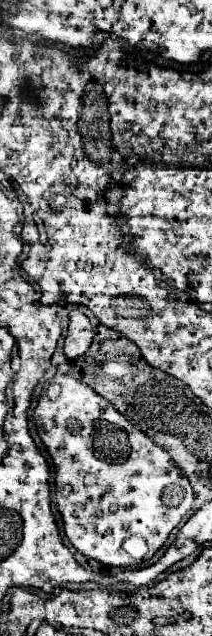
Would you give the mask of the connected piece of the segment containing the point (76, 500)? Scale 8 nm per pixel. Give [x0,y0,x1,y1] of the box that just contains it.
[34,375,194,567]

